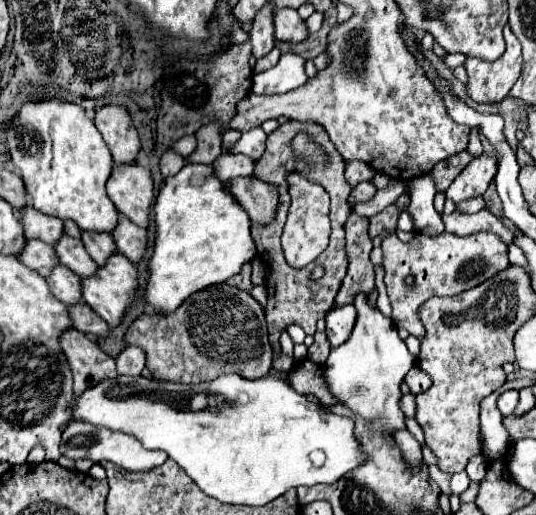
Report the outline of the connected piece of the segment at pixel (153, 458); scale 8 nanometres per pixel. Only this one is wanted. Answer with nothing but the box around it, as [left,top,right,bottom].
[61,421,167,471]

